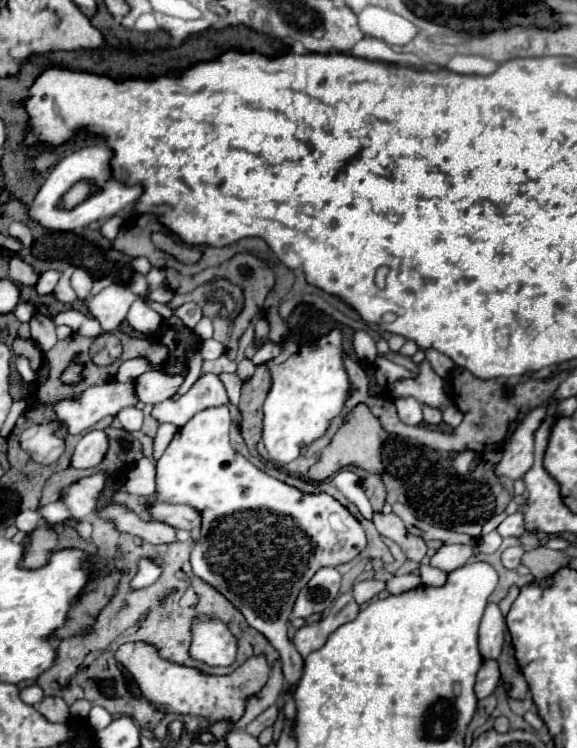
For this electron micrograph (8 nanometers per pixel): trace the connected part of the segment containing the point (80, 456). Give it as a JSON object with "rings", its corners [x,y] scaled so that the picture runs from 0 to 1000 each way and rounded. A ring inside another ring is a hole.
{"rings":[[[151,576],[130,598],[123,624],[133,624],[133,627],[168,624],[175,619],[175,614],[182,611],[182,606],[185,606],[182,576]]]}

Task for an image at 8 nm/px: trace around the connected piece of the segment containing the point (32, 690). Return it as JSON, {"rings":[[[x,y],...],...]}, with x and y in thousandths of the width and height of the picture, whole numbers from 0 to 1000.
{"rings":[[[64,916],[43,918],[43,921],[36,924],[36,934],[40,934],[47,943],[68,943],[71,934],[75,934],[75,924],[71,924]]]}

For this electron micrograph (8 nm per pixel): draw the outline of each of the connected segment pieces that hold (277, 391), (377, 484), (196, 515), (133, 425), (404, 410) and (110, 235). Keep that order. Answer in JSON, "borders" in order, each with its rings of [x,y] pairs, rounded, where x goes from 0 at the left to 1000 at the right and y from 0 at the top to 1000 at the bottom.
{"borders":[[[[532,424],[518,429],[518,440],[504,443],[490,459],[487,472],[466,480],[459,488],[470,501],[470,520],[456,539],[456,595],[480,622],[494,622],[518,611],[522,600],[556,587],[574,563],[591,552],[601,533],[608,531],[608,509],[594,488],[594,459],[591,443],[574,440],[546,459],[525,456],[522,443]]],[[[608,624],[608,630],[626,640],[626,651],[633,656],[633,662],[640,664],[640,670],[646,675],[646,683],[650,686],[660,686],[664,672],[667,672],[667,664],[671,664],[671,656],[667,656],[667,648],[664,648],[660,638],[657,635],[643,635],[636,630],[626,630],[619,624]]],[[[269,670],[265,680],[258,683],[269,697],[289,699],[303,707],[345,707],[348,705],[348,686],[328,675],[293,675],[282,670]]],[[[237,544],[210,547],[210,552],[203,552],[203,560],[210,563],[213,574],[220,574],[220,576],[241,576],[248,568],[248,552]]],[[[695,533],[685,539],[692,560],[702,568],[730,568],[730,541],[719,533]]],[[[192,290],[192,293],[185,293],[185,295],[179,298],[179,303],[175,303],[179,317],[182,317],[182,320],[189,320],[189,322],[196,322],[196,320],[203,317],[203,311],[206,311],[210,298],[213,298],[213,293],[210,293],[210,290]]]]}

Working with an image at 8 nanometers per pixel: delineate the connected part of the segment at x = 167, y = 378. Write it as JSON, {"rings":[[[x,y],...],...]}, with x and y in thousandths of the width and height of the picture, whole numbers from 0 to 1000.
{"rings":[[[282,493],[276,496],[255,496],[244,504],[234,507],[234,525],[241,536],[269,541],[279,539],[307,525],[307,520],[317,515],[317,501],[296,501]]]}

